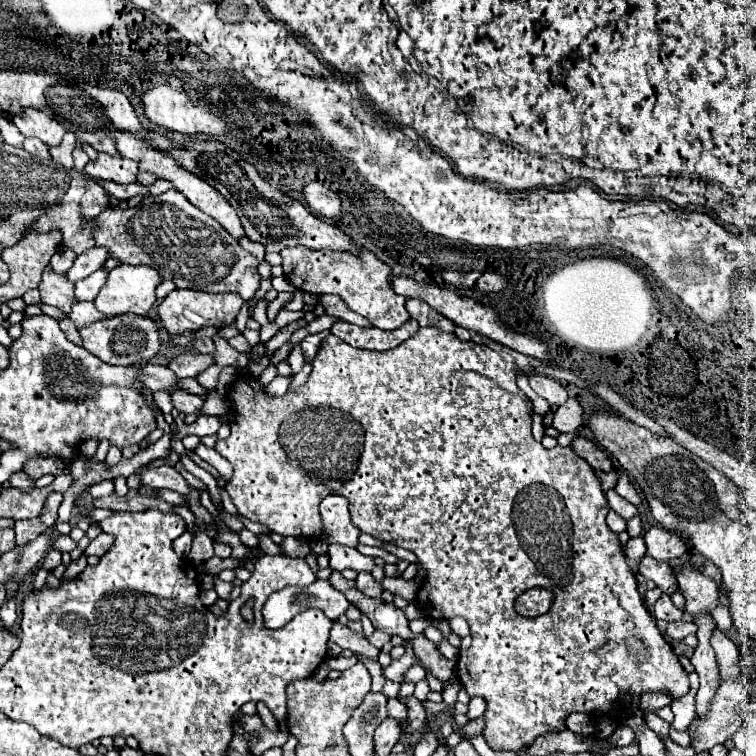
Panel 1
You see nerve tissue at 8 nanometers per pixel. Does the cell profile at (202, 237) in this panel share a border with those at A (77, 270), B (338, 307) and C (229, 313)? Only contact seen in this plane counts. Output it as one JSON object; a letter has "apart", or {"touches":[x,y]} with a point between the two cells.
{"A":{"touches":[103,248]},"B":"apart","C":{"touches":[214,292]}}

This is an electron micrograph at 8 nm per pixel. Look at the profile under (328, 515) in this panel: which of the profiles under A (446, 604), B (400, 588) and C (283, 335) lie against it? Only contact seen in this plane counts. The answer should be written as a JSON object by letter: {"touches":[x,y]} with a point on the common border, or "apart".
{"A":{"touches":[348,511]},"B":"apart","C":"apart"}

